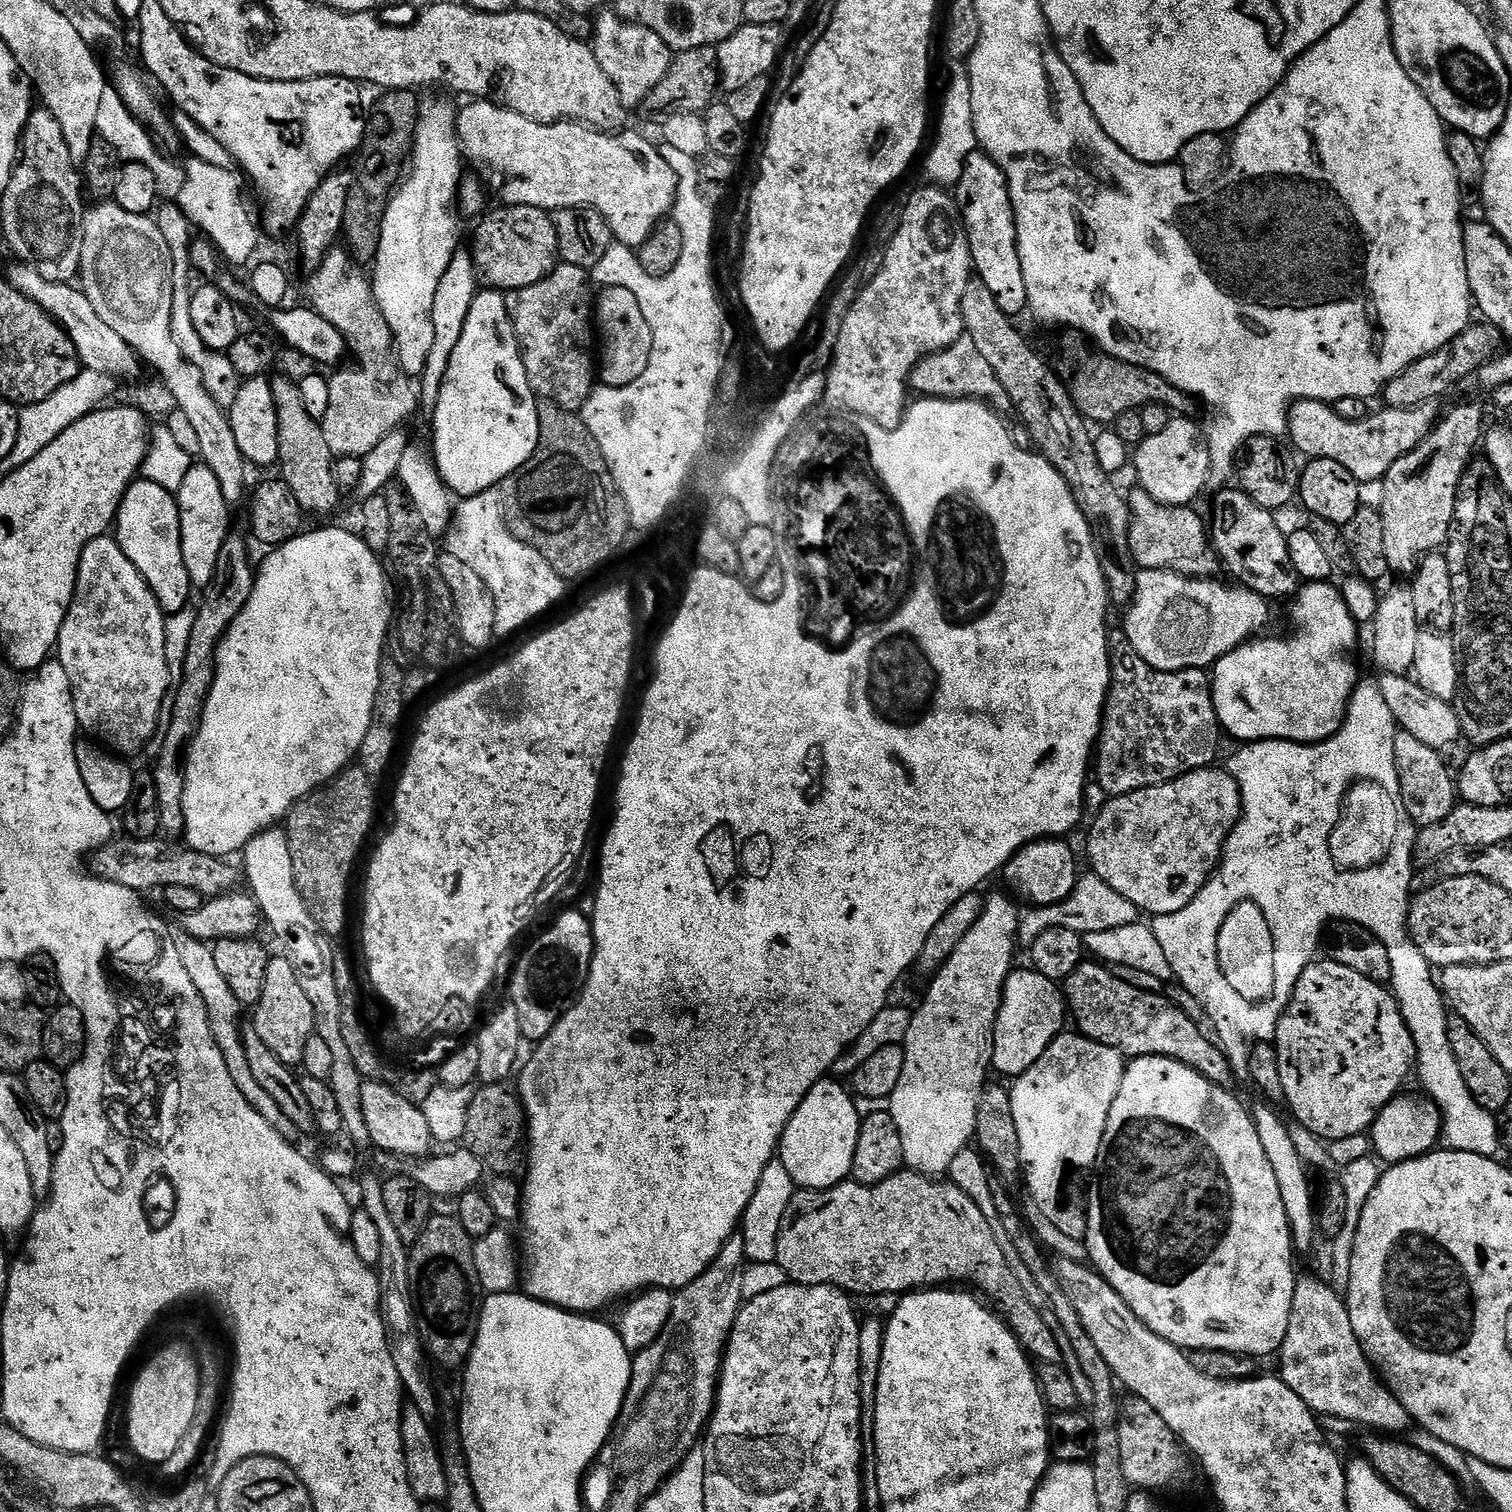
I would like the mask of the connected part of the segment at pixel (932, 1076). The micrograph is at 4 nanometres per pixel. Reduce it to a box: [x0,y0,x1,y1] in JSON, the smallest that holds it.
[890,895,1021,1178]

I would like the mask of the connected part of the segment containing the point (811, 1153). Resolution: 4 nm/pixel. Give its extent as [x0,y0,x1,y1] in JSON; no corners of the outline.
[778,1079,862,1192]

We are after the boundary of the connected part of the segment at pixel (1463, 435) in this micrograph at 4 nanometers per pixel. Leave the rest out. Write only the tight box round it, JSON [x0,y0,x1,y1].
[1378,404,1486,578]

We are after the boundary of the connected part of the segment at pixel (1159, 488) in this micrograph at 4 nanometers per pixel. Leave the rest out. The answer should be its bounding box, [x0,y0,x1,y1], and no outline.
[1134,415,1212,508]

